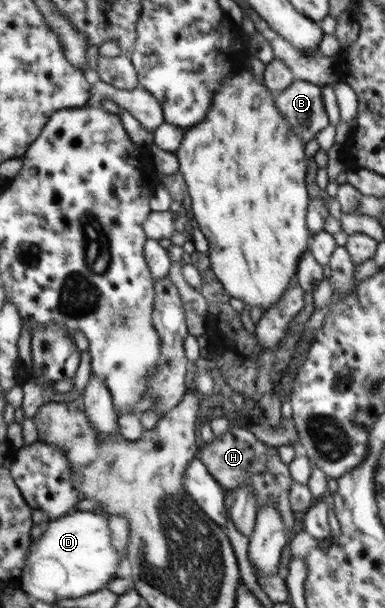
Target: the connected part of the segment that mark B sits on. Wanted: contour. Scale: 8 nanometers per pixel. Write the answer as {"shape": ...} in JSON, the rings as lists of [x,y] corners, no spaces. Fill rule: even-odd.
{"shape":[[[294,79],[294,81],[283,91],[275,96],[275,104],[283,118],[290,124],[290,129],[306,145],[318,132],[330,125],[321,87],[309,81]]]}

